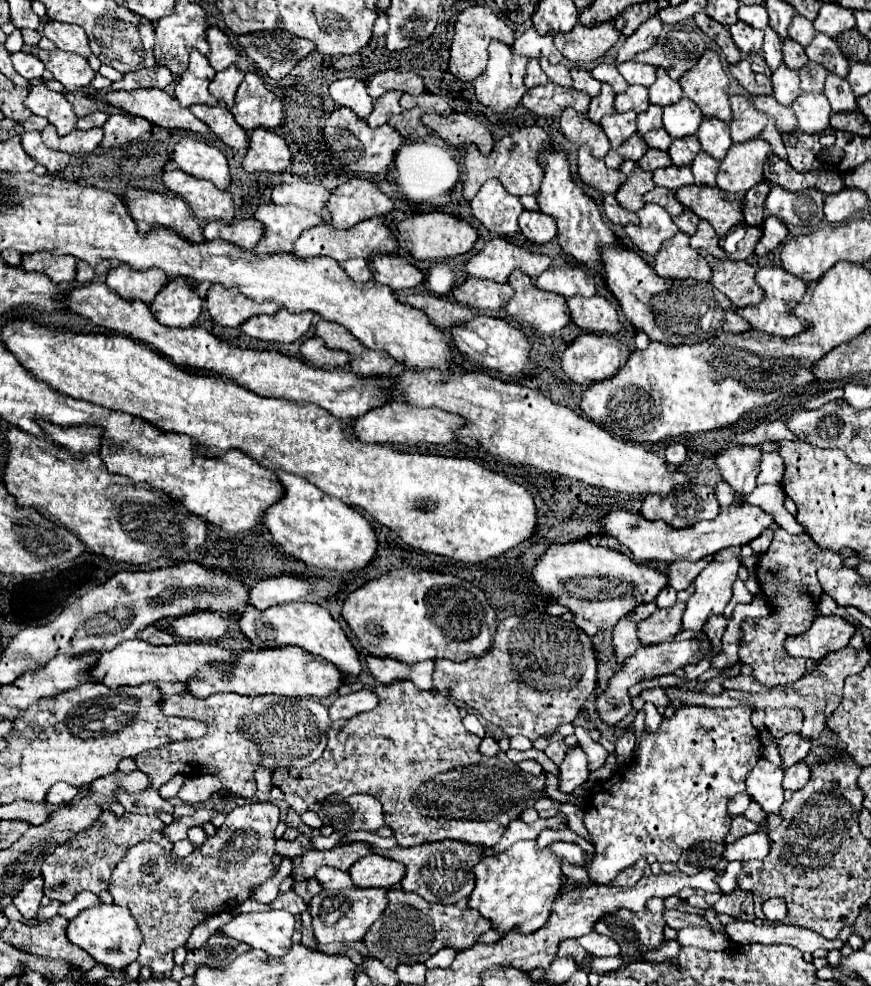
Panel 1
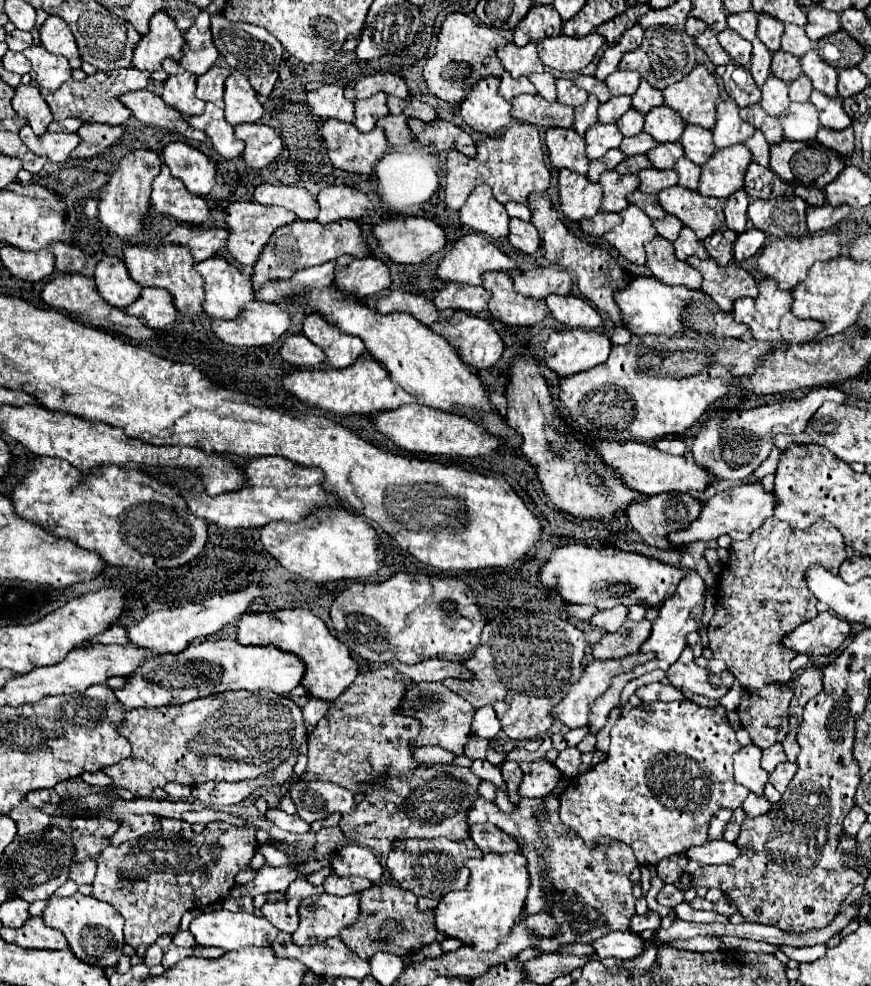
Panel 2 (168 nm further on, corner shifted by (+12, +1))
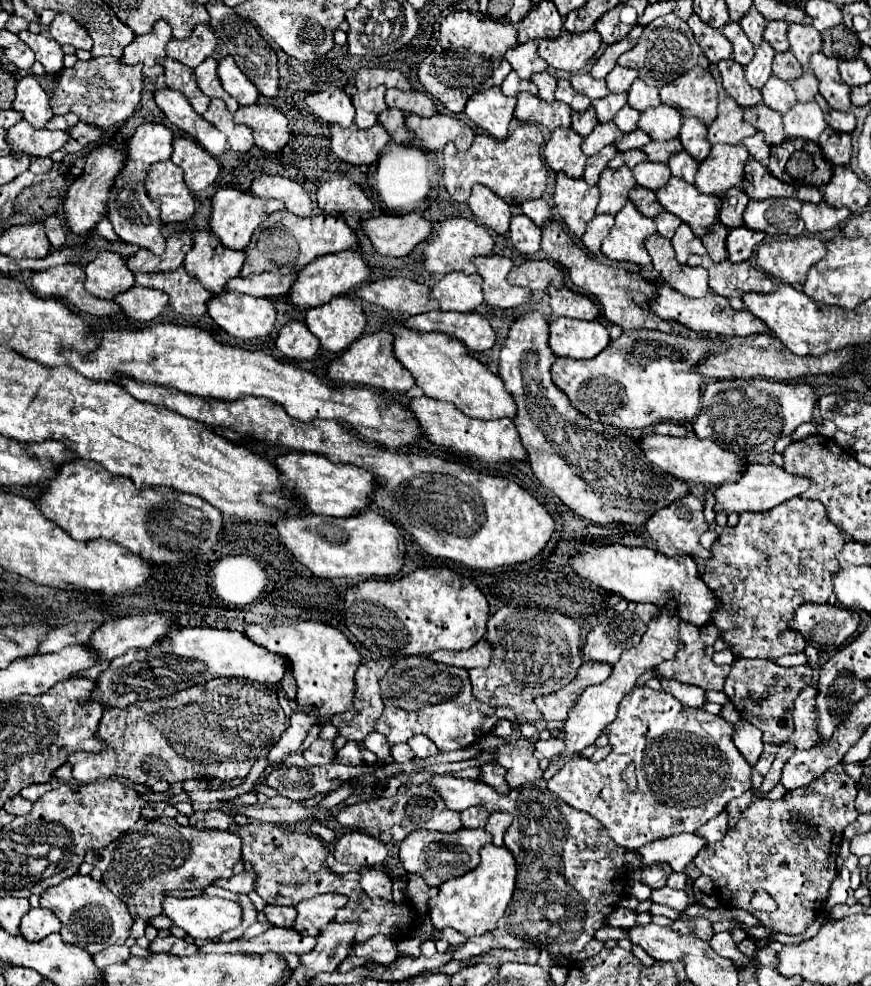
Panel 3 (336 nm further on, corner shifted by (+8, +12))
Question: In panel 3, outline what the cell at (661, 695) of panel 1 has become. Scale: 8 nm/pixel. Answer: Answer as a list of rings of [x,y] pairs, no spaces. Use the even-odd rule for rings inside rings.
[[[662,680],[662,686],[668,694],[672,694],[676,700],[680,700],[684,706],[692,706],[692,708],[700,708],[706,698],[704,698],[704,690],[696,688],[696,686],[688,686],[688,684],[678,684],[676,680]]]

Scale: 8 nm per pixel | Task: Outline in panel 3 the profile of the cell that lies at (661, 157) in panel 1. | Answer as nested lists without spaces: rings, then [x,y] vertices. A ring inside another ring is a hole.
[[[628,150],[628,152],[622,154],[622,160],[624,160],[624,164],[626,164],[628,168],[634,168],[636,164],[646,162],[646,156],[644,156],[642,150]]]

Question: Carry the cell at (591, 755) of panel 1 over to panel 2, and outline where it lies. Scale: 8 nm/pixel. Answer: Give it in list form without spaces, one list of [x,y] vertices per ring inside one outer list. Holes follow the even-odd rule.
[[[566,747],[560,755],[558,755],[558,759],[556,759],[556,765],[558,765],[558,769],[562,771],[562,773],[566,773],[570,779],[574,779],[578,773],[580,773],[580,757],[582,757],[582,753],[576,749],[576,747]]]

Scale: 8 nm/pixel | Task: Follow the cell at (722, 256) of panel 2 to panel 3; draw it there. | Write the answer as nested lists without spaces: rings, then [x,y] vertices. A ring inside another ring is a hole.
[[[716,222],[704,236],[702,236],[702,244],[706,246],[708,254],[712,260],[722,262],[726,260],[726,248],[724,248],[724,240],[728,236],[728,228],[724,228],[720,222]]]

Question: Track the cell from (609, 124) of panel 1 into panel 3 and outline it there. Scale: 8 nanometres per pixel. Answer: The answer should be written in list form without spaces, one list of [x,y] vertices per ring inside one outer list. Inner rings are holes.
[[[608,122],[608,124],[598,124],[592,134],[582,142],[582,152],[586,156],[596,154],[600,148],[612,144],[616,140],[616,124]]]

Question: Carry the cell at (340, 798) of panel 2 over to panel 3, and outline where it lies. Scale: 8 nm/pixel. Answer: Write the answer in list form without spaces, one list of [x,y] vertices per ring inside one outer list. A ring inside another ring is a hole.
[[[294,754],[294,756],[288,756],[284,760],[280,760],[278,764],[270,766],[266,770],[266,776],[264,776],[264,784],[274,788],[280,796],[288,796],[292,800],[308,800],[312,798],[314,794],[322,794],[322,792],[330,792],[338,786],[342,786],[342,780],[350,778],[350,776],[356,776],[356,774],[362,774],[360,772],[362,768],[356,768],[356,766],[348,766],[348,764],[328,764],[328,766],[312,766],[304,760],[302,754]]]

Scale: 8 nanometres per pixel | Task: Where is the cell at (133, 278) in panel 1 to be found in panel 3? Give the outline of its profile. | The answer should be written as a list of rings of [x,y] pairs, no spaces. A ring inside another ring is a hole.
[[[114,252],[98,254],[84,268],[84,274],[86,292],[102,300],[112,300],[112,296],[126,292],[130,286],[134,286],[134,274],[128,272],[124,260]]]

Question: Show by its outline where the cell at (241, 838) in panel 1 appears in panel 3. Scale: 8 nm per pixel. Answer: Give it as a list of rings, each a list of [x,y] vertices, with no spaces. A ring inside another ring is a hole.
[[[140,818],[120,840],[114,840],[100,852],[88,852],[86,862],[92,862],[94,868],[102,870],[102,882],[128,906],[134,918],[148,920],[160,914],[160,902],[166,892],[174,890],[204,890],[216,878],[230,878],[232,866],[240,862],[240,836],[226,830],[198,830],[192,826],[180,826],[174,818]]]

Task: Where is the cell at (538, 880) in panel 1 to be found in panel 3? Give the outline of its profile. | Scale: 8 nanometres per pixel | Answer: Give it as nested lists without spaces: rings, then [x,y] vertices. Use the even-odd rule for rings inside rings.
[[[488,844],[482,848],[482,862],[466,876],[452,878],[438,886],[438,896],[428,900],[428,916],[436,930],[454,928],[464,936],[486,934],[496,928],[496,922],[504,916],[514,884],[516,884],[516,862],[508,848]]]

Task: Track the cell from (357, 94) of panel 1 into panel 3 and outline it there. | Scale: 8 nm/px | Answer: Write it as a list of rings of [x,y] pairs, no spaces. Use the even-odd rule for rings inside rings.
[[[330,88],[326,92],[314,92],[306,96],[306,104],[314,116],[322,118],[326,124],[338,124],[348,128],[354,122],[354,108],[350,96],[340,88]]]

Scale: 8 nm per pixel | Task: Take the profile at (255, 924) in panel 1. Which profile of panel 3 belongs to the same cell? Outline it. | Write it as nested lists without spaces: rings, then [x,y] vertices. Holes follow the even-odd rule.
[[[196,894],[190,898],[166,896],[162,902],[162,916],[170,918],[174,928],[184,930],[194,940],[214,940],[222,932],[232,930],[240,924],[242,910],[240,910],[240,904],[236,904],[232,900],[224,900],[218,896],[208,896],[208,894]]]

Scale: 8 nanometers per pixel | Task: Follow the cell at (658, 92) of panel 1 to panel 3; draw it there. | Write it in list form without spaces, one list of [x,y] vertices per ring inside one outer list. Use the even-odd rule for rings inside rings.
[[[640,78],[630,86],[628,90],[628,104],[632,108],[636,108],[638,112],[644,112],[646,108],[654,108],[660,104],[660,96],[658,96],[658,88],[652,88],[648,84],[644,84]]]

